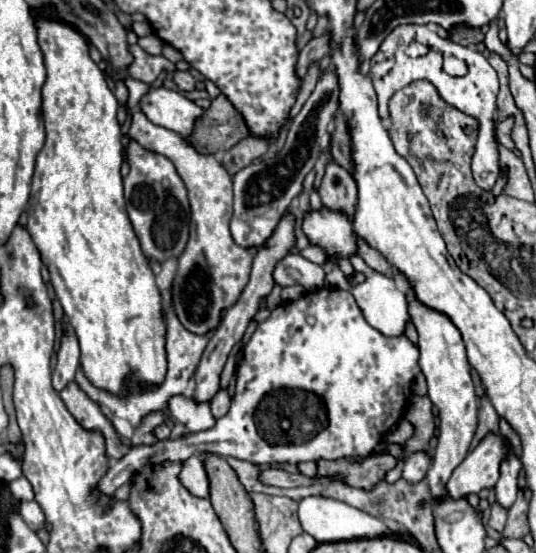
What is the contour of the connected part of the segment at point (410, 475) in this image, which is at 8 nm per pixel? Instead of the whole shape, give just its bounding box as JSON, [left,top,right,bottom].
[403,452,431,484]

